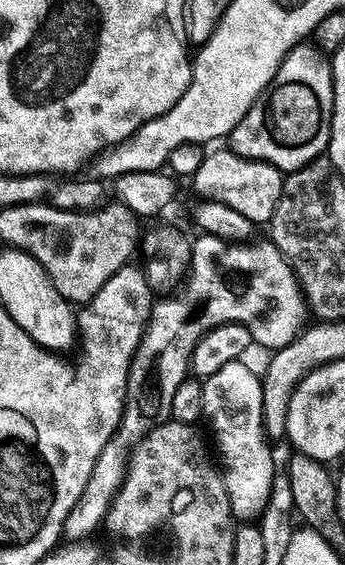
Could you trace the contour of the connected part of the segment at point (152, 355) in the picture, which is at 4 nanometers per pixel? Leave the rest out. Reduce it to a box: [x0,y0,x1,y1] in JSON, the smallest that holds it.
[64,234,308,540]

